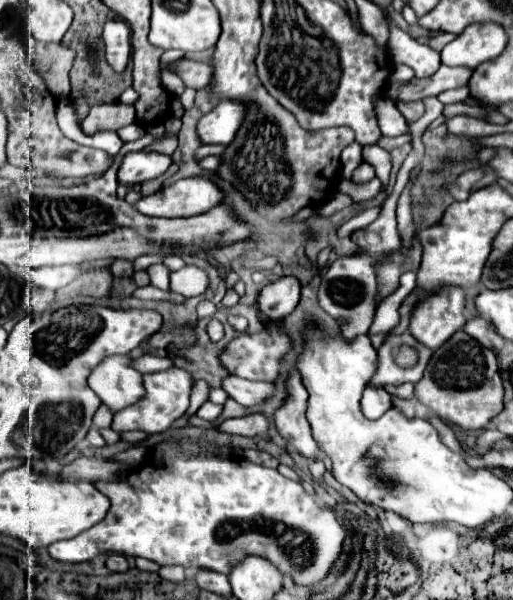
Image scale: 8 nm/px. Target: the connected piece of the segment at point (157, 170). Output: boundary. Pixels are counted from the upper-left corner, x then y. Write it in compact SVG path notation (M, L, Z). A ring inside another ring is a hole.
M154 151L128 153L120 165L118 183L126 187L138 185L142 181L160 177L170 165L172 165L172 159L162 153L154 153Z

